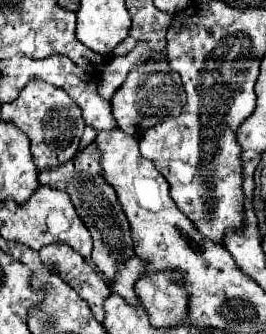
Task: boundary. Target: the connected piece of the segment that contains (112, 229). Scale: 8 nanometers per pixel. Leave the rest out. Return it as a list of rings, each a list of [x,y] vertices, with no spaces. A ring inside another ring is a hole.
[[[90,144],[84,152],[78,152],[76,158],[72,162],[68,162],[66,166],[60,166],[56,170],[42,170],[38,174],[38,180],[42,186],[60,188],[70,194],[78,216],[82,218],[82,222],[86,224],[86,228],[90,230],[92,240],[94,240],[92,262],[104,276],[108,276],[108,280],[112,280],[118,274],[118,266],[122,266],[126,260],[134,258],[136,254],[134,254],[134,242],[132,242],[130,224],[126,220],[126,214],[122,212],[122,208],[118,204],[114,188],[104,182],[98,160],[100,160],[100,154],[96,150],[96,146]]]

